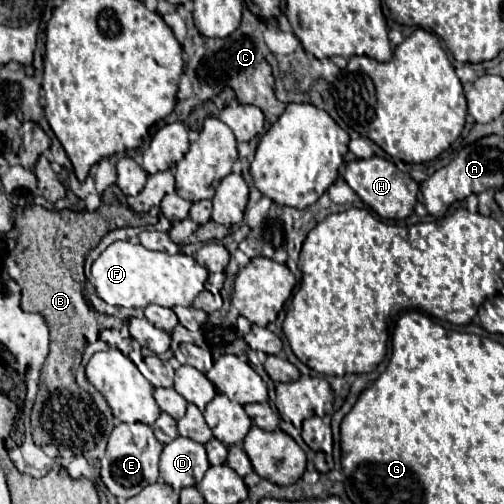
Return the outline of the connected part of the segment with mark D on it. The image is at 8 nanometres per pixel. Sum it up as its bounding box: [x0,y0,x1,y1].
[160,436,208,492]

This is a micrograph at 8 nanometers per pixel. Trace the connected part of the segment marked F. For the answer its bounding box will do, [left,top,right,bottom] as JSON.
[90,242,208,308]

